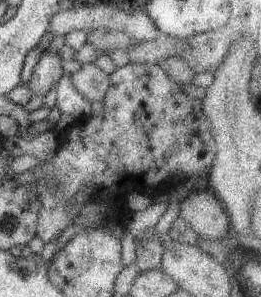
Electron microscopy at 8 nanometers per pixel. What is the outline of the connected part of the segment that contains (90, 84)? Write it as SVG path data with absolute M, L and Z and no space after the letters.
M92 63L81 65L76 73L71 73L71 81L79 93L89 102L102 101L109 89L110 75Z

